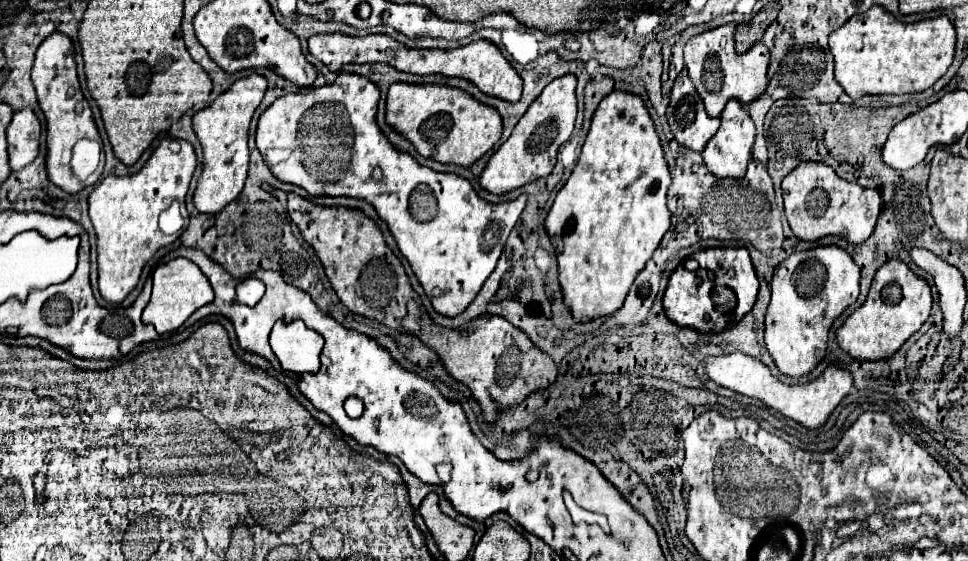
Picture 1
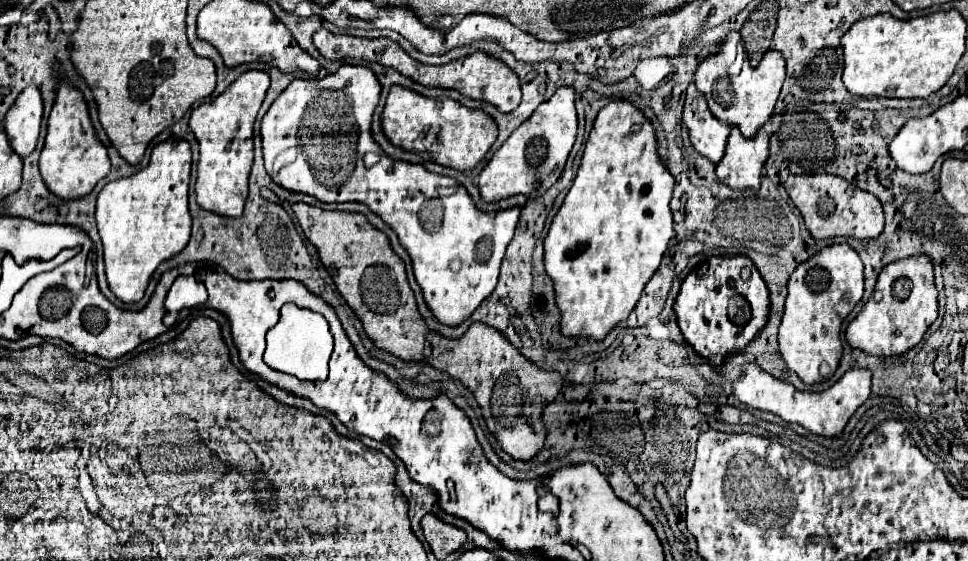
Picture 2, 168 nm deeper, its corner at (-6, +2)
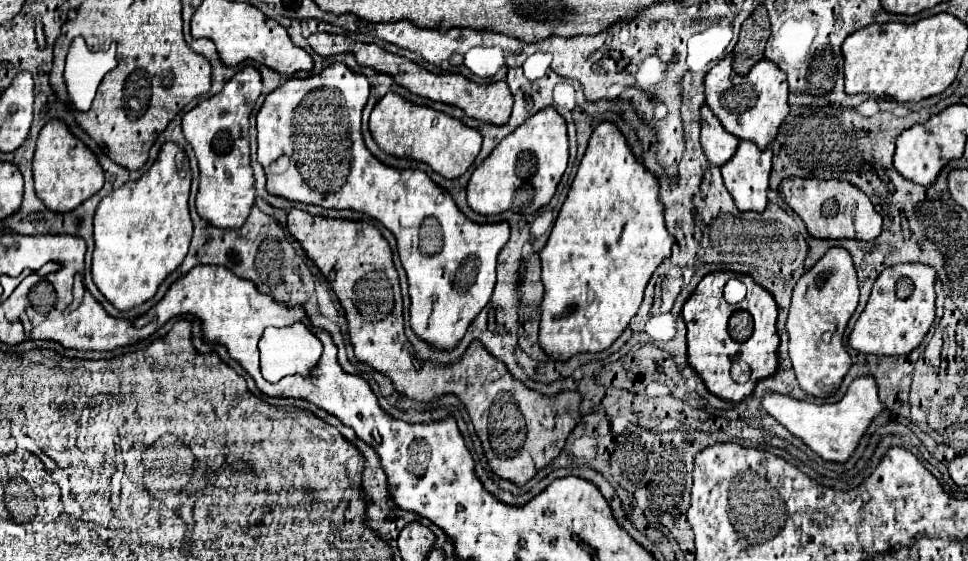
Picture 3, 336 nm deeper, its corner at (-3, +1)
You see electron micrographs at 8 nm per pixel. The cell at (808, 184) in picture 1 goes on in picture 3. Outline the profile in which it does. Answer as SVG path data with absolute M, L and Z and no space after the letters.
M788 179L784 199L794 213L804 221L808 233L816 239L862 239L872 241L882 231L882 217L870 199L848 181L820 179Z

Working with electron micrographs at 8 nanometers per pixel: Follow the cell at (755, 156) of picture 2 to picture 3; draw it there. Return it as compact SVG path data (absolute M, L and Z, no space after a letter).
M742 141L736 155L722 167L728 193L740 211L762 213L768 205L768 177L772 171L772 151L760 151L750 141Z

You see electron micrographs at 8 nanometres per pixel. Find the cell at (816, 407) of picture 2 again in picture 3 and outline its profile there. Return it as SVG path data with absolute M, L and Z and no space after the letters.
M858 377L850 383L846 395L834 405L814 405L808 401L792 399L788 395L768 393L762 401L762 409L780 421L794 437L802 439L824 461L846 463L854 449L860 445L860 439L874 417L884 411L884 405L878 399L878 385L874 377Z

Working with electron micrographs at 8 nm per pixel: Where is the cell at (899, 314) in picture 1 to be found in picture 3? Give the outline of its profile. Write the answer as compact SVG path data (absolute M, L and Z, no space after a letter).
M922 263L894 265L884 269L874 281L868 305L850 333L850 347L872 355L904 355L916 349L936 317L934 281L936 271Z

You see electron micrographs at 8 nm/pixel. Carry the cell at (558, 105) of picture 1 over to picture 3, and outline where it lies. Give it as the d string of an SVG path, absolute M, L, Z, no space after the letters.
M554 107L538 111L534 117L524 121L514 133L510 133L486 159L478 165L468 181L468 205L480 215L498 215L502 211L514 211L520 215L536 213L540 207L548 205L554 197L556 185L560 183L568 165L568 135L566 121Z

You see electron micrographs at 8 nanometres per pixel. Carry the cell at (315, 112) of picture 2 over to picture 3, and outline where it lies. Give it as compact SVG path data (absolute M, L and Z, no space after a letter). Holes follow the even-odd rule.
M330 63L324 71L306 79L288 79L284 85L266 95L264 105L256 115L258 123L258 161L266 169L266 191L290 201L330 207L330 209L354 209L378 219L390 229L398 241L398 255L408 275L410 293L410 327L418 339L426 341L434 349L450 351L466 335L470 323L488 305L496 283L496 257L510 237L508 223L478 225L472 223L452 201L450 193L438 187L420 169L394 169L380 163L364 145L360 133L362 107L368 101L370 83L364 75L350 71L344 63ZM278 157L290 157L290 167L284 173L270 173L268 167ZM434 245L442 245L440 253L434 253Z

